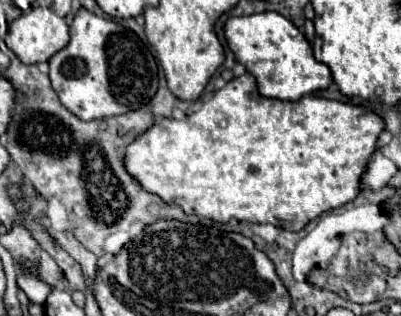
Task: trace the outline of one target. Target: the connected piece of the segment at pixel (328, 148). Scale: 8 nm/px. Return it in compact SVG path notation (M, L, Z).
M242 74L238 78L232 78L222 90L218 90L210 100L206 100L198 112L188 114L182 120L158 118L146 132L142 132L132 144L126 146L126 150L124 150L124 168L128 170L128 174L132 174L132 178L136 178L136 182L140 182L142 190L148 190L150 194L160 196L166 204L180 206L186 214L202 216L202 218L208 218L208 220L214 220L214 222L220 222L220 224L226 224L232 218L236 218L240 222L274 224L278 228L298 232L310 220L318 218L322 212L328 212L328 210L334 210L334 208L342 208L344 204L352 202L358 196L358 192L360 192L360 178L362 178L362 174L366 170L368 158L376 150L376 140L378 140L382 130L384 130L382 118L376 116L374 112L368 112L362 106L342 104L342 102L336 102L336 100L326 100L326 98L316 98L316 96L304 96L304 98L300 98L296 102L264 98L264 96L258 94L256 80L250 74Z

